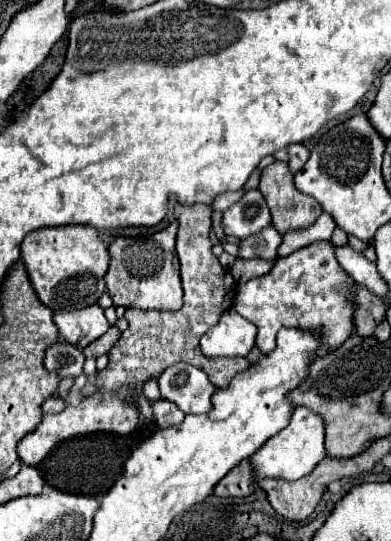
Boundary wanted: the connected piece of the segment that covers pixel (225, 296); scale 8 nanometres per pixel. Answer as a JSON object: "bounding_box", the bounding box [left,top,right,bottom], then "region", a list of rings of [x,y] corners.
{"bounding_box":[18,204,250,466],"region":[[[194,204],[174,208],[174,216],[180,222],[177,233],[176,255],[180,258],[180,277],[183,288],[183,306],[178,312],[146,312],[138,308],[126,308],[124,318],[128,320],[128,330],[120,334],[120,340],[108,352],[108,368],[100,370],[96,376],[96,392],[82,398],[78,406],[66,406],[60,414],[46,414],[42,424],[30,432],[18,444],[18,456],[24,464],[36,466],[44,460],[54,444],[60,440],[92,434],[92,432],[116,432],[130,434],[138,426],[138,404],[134,402],[134,392],[144,388],[148,380],[156,380],[174,362],[186,362],[198,366],[206,372],[208,380],[216,388],[228,388],[232,378],[242,370],[250,368],[246,358],[206,358],[200,352],[200,336],[212,328],[220,314],[232,308],[236,282],[232,274],[216,260],[212,254],[210,230],[212,230],[212,208],[208,204]]]}

